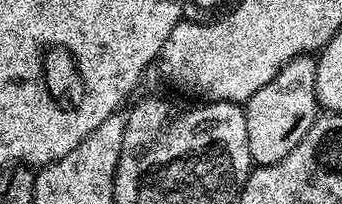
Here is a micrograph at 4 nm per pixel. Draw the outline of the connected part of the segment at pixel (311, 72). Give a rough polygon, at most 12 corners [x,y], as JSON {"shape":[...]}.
{"shape":[[298,55],[244,105],[257,166],[319,118],[317,58]]}

